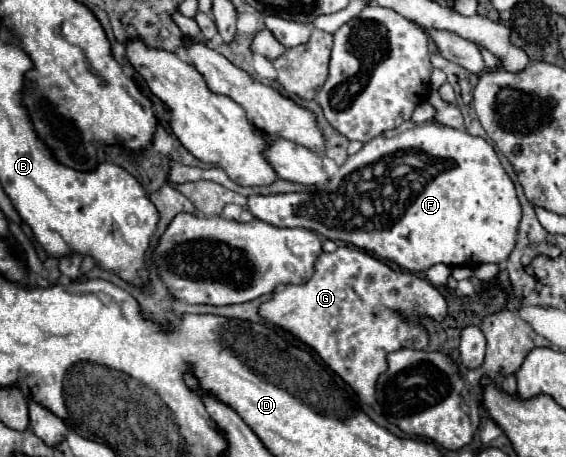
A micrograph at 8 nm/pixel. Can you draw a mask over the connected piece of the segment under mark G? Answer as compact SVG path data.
M339 245L333 253L321 253L319 261L315 261L313 277L305 285L277 285L271 299L259 305L259 315L265 321L281 327L295 339L315 349L317 355L329 365L329 369L335 371L367 405L375 403L375 383L379 375L387 371L387 353L403 347L427 349L429 339L419 315L441 321L445 313L447 303L429 281L409 273L397 273L373 255L347 245Z

